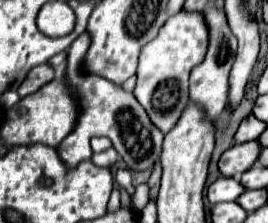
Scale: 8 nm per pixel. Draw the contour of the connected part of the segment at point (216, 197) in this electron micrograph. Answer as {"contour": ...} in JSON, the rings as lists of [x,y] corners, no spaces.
{"contour":[[[218,177],[210,187],[208,187],[208,201],[214,203],[222,203],[222,201],[236,201],[238,195],[244,193],[244,187],[240,185],[240,181],[236,181],[234,177]]]}

